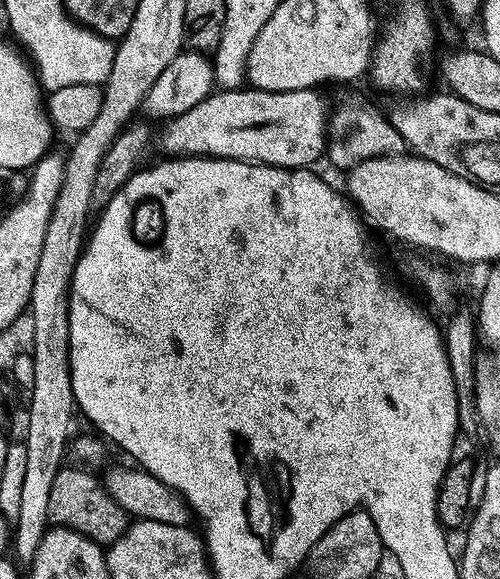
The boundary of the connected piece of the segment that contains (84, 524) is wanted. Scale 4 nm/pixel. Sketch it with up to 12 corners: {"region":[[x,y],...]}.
{"region":[[62,467],[48,520],[102,547],[131,524],[102,478]]}

